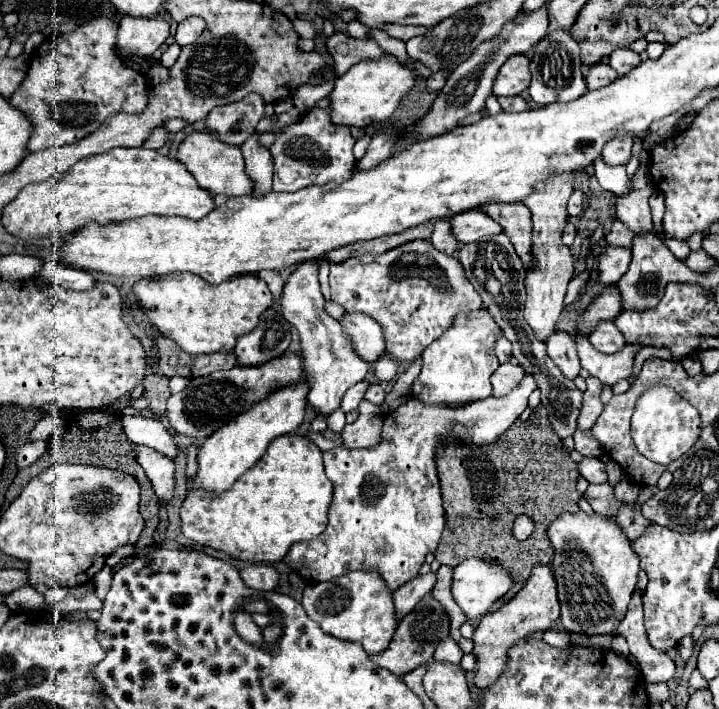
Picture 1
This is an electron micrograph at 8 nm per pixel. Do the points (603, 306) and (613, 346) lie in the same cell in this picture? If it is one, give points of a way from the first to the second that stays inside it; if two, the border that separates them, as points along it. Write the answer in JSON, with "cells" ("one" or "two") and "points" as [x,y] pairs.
{"cells":"two","points":[[588,335],[600,321],[615,321]]}

